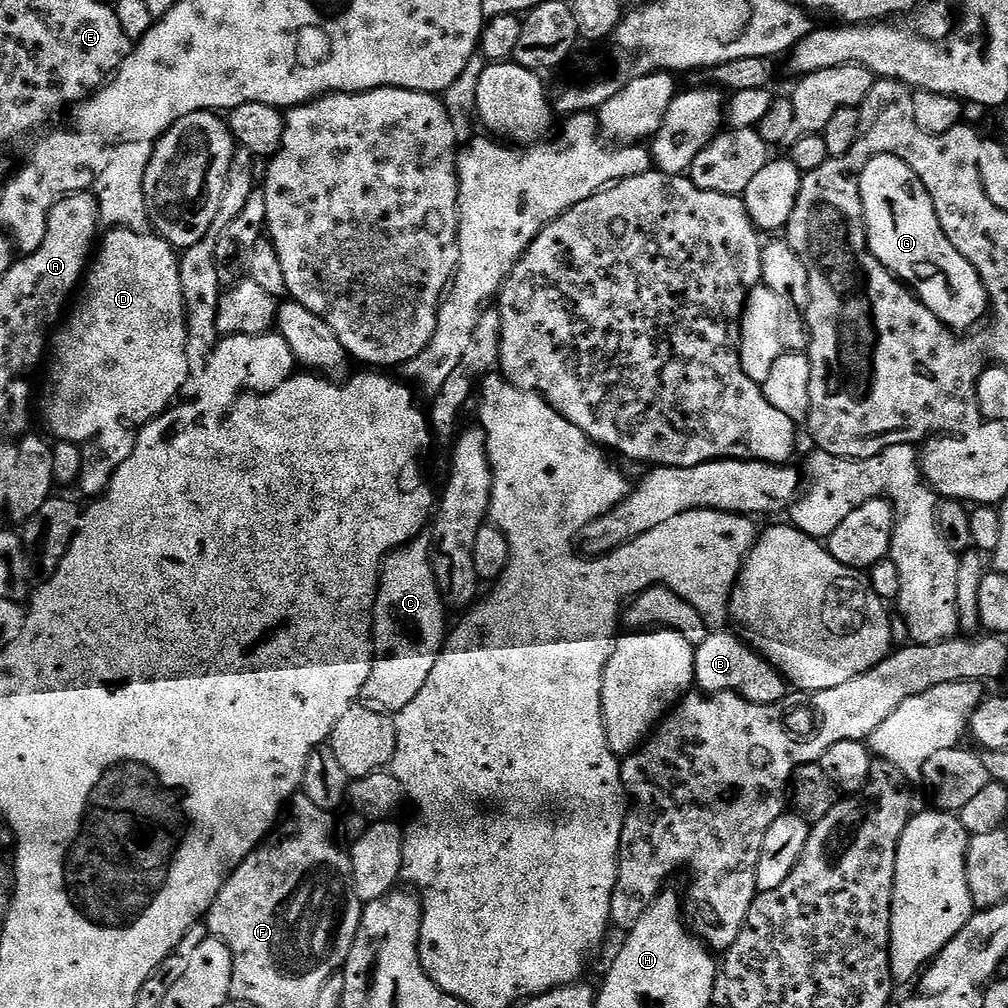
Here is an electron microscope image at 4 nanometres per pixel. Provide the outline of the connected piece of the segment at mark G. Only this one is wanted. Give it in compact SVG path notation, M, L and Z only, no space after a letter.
M860 180L863 231L868 233L867 249L901 284L910 289L926 310L930 310L930 314L942 321L944 327L957 334L975 329L975 324L986 316L990 308L987 290L978 270L974 270L974 266L970 266L970 262L966 262L966 258L962 258L962 254L958 254L958 250L950 244L950 239L946 238L939 225L938 214L914 216L916 212L926 214L920 212L918 190L916 198L902 196L898 200L890 200L894 192L886 194L882 188L886 186L866 184L866 180Z

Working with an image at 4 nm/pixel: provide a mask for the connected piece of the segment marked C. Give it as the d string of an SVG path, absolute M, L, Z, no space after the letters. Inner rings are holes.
M421 534L384 557L384 566L380 569L380 586L376 590L376 606L372 610L372 669L362 693L369 705L395 714L418 698L418 690L422 690L426 678L430 678L446 644L444 615L444 599L440 596L432 569L432 537Z

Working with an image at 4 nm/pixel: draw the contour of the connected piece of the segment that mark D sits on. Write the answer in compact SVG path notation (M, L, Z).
M113 227L105 231L98 244L98 251L87 269L86 275L82 280L82 287L63 321L64 329L60 332L60 337L53 339L50 344L50 360L52 356L52 365L48 368L48 381L44 384L44 401L39 401L38 412L44 415L44 420L48 423L48 428L53 432L57 441L68 441L72 444L83 445L85 441L92 440L98 433L109 429L112 425L121 422L127 422L132 426L143 426L149 420L156 416L161 416L173 407L176 395L184 388L184 383L190 380L187 368L186 346L187 346L187 322L184 317L184 306L182 296L182 285L179 277L179 259L177 249L173 248L167 240L164 240L159 234L151 234L141 230L136 231L133 228Z

